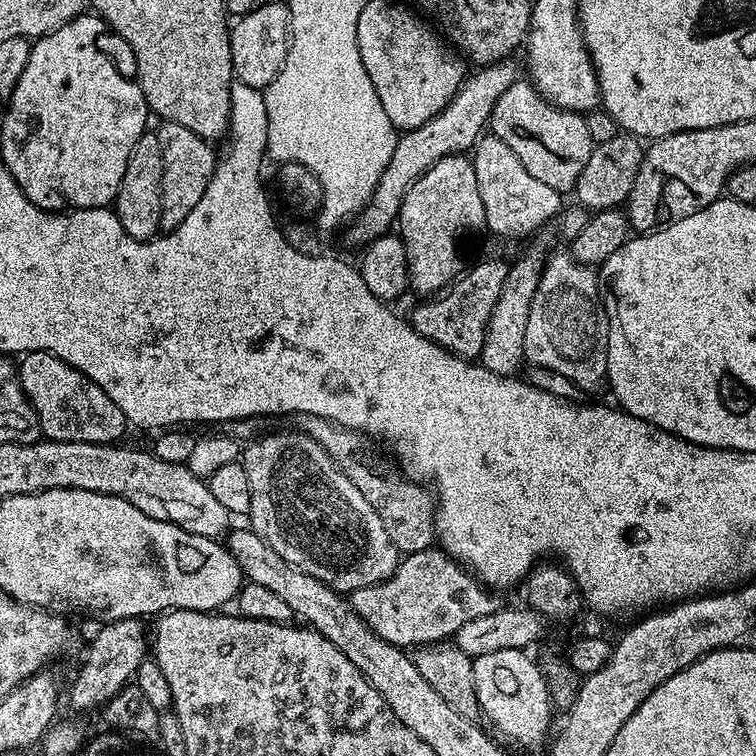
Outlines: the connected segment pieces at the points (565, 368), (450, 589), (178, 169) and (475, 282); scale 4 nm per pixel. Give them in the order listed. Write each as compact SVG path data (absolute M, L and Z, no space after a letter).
M564 252L564 254L549 255L545 261L544 271L542 271L538 288L535 290L534 302L530 306L530 318L526 322L526 338L524 339L524 358L528 364L537 364L538 366L546 366L546 370L555 370L556 373L562 374L566 378L570 378L570 382L578 385L581 393L588 394L595 388L604 388L606 377L608 375L608 311L604 308L604 301L600 294L601 283L597 273L589 266L578 263L577 260Z
M433 546L421 552L407 553L390 578L354 590L347 601L374 634L408 650L413 646L431 646L447 641L455 637L466 622L496 611L498 601L491 595L495 596L464 565Z
M164 122L155 133L164 159L160 226L164 232L173 232L184 221L186 214L198 206L202 194L206 194L206 186L210 186L218 156L215 151L212 153L213 145L209 141L194 134L194 130L186 130L186 126Z
M480 260L472 269L465 271L447 290L425 299L410 315L410 323L416 327L418 334L430 338L438 346L442 346L448 352L465 358L479 357L484 339L488 333L490 314L494 310L494 302L498 302L498 294L502 294L502 282L506 282L506 274L509 265L500 260Z

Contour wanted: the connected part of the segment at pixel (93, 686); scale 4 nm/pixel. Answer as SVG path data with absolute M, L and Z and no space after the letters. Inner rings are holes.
M139 619L114 620L105 623L104 628L96 632L96 637L88 644L88 653L72 680L72 693L68 700L80 712L88 712L91 708L99 709L108 703L108 699L118 694L135 677L138 666L146 658L150 648L150 640L144 636L144 628Z

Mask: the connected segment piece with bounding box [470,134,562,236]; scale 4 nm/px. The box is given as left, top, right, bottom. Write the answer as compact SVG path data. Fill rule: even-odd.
M494 134L481 136L470 153L470 159L478 178L478 194L482 194L482 210L486 210L487 231L497 232L500 236L530 232L561 211L561 193L550 190L546 182L538 182L502 138Z

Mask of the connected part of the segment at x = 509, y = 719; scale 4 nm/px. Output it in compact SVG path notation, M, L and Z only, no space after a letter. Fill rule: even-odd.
M494 650L494 654L482 654L472 662L483 719L488 719L506 739L524 748L543 742L554 713L543 667L539 663L536 665L528 655L524 650Z

